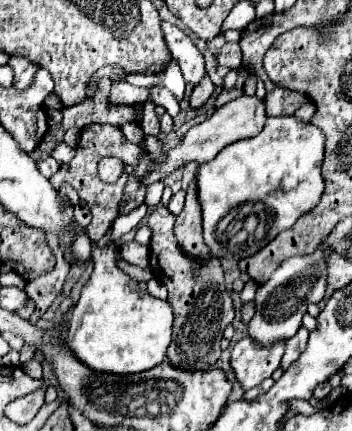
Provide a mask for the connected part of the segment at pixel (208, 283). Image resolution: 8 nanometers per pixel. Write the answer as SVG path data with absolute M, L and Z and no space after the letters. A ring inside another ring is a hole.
M166 206L154 208L148 218L148 226L152 228L150 268L154 278L168 288L168 302L174 312L172 344L168 346L166 360L174 368L208 370L220 360L222 332L234 318L234 306L230 294L224 288L224 272L220 260L208 258L208 262L196 264L184 256L172 232L174 216L166 210Z

